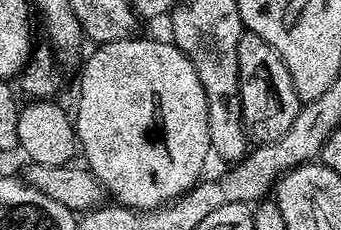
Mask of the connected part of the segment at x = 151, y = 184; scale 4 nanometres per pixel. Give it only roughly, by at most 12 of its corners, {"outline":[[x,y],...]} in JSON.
{"outline":[[171,41],[92,48],[80,154],[122,207],[211,159],[207,97]]}

